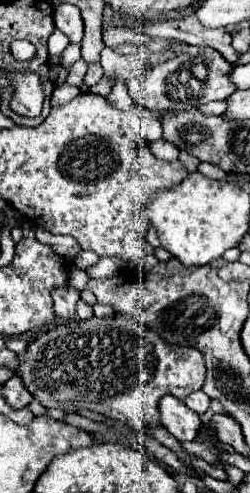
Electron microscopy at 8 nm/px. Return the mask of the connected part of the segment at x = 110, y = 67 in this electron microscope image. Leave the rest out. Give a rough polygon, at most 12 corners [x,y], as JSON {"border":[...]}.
{"border":[[101,51],[107,77],[133,79],[147,69],[137,55]]}

